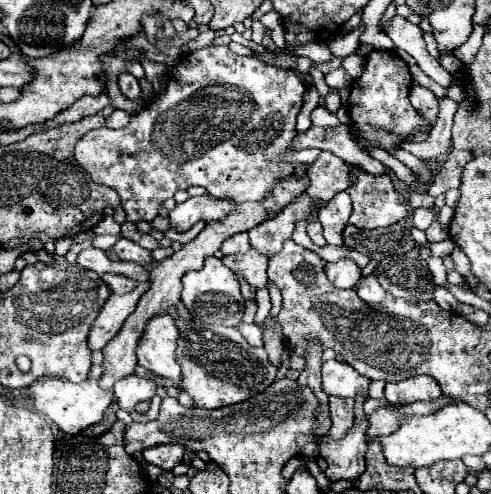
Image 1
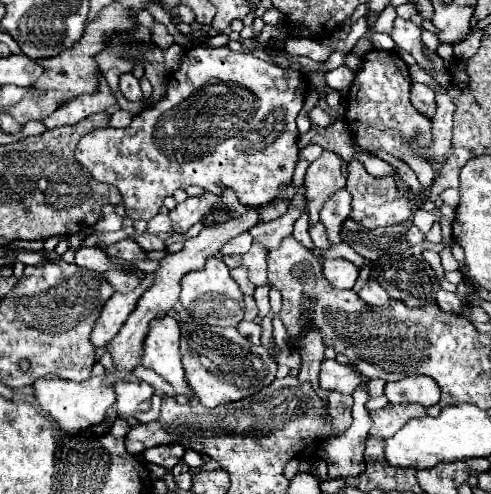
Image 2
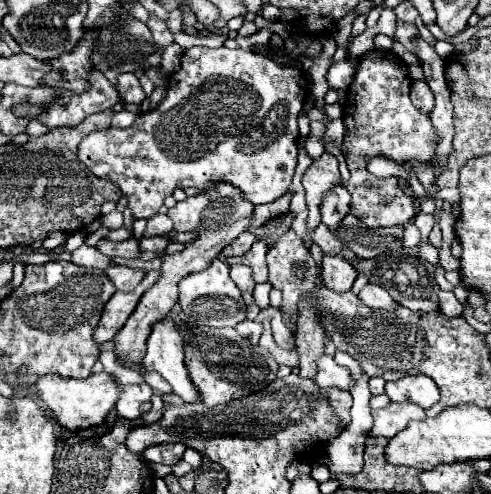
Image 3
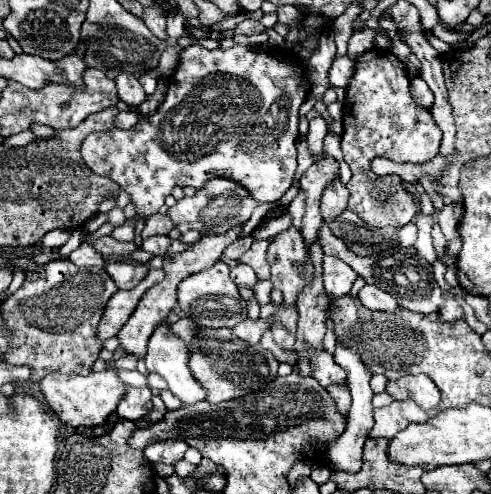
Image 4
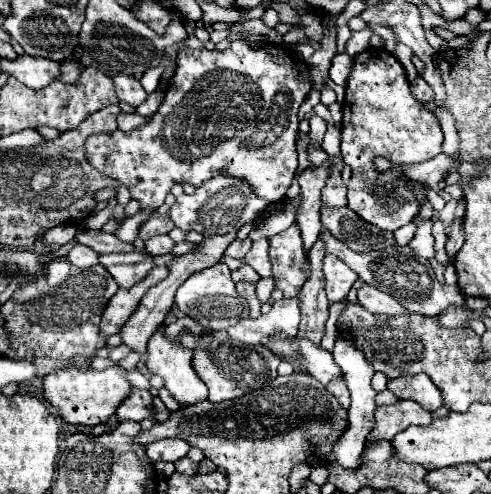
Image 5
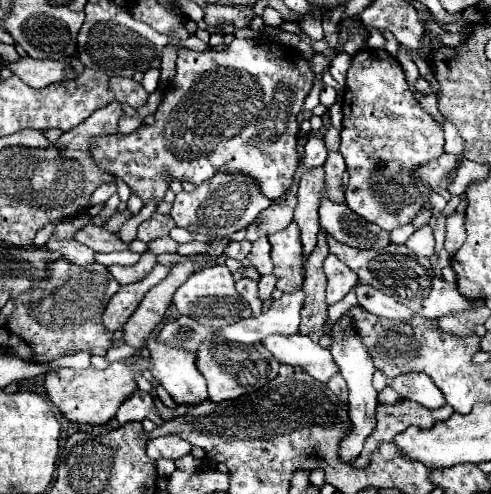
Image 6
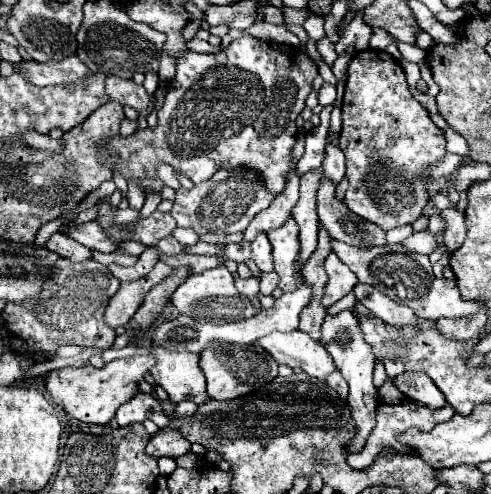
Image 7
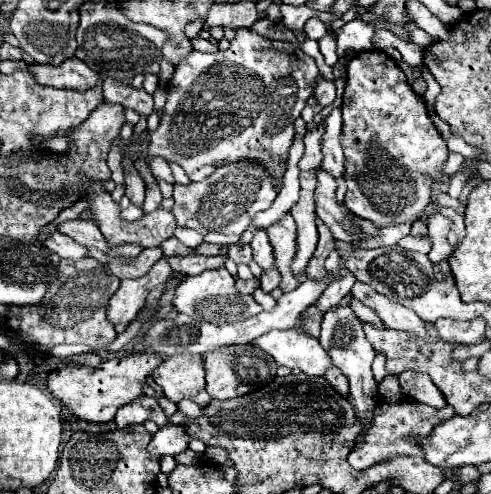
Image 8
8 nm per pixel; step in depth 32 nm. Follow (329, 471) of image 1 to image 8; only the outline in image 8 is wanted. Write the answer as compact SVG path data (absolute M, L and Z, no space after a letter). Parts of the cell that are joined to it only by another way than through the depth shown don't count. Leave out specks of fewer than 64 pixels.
M338 308L338 310L328 310L322 320L322 334L320 334L320 344L324 350L328 350L332 362L336 368L342 370L342 374L350 382L350 404L354 404L356 418L360 420L364 436L364 428L368 428L368 416L372 416L372 408L378 404L378 386L372 376L372 360L376 356L372 344L366 340L364 330L362 330L362 320L352 312L352 308Z

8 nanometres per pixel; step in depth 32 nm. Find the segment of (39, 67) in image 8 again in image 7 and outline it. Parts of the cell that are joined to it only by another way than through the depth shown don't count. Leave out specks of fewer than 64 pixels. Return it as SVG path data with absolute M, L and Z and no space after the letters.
M70 56L68 60L60 62L36 62L36 60L22 60L14 64L14 70L20 72L30 84L34 86L52 86L52 84L70 84L80 82L88 76L88 68L80 62L78 56Z

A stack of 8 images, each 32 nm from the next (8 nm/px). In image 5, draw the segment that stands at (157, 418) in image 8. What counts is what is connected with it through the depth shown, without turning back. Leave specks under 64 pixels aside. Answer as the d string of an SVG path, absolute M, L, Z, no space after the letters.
M132 388L132 392L126 396L126 400L122 400L122 404L116 410L116 416L120 422L124 420L134 420L134 422L142 422L146 418L152 420L152 394L150 390L138 390Z

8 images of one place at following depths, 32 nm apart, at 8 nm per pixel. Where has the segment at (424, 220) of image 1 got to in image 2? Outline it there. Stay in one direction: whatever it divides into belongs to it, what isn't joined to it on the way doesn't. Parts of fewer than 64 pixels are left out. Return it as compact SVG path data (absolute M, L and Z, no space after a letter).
M418 208L418 210L414 210L414 220L412 220L412 222L426 234L426 232L430 230L430 226L436 222L436 214Z

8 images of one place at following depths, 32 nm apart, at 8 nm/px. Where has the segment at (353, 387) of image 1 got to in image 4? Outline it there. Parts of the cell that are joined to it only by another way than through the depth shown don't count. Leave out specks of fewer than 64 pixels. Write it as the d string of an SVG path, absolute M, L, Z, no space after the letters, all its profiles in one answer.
M312 352L312 370L314 370L314 378L318 380L318 384L322 388L328 388L330 384L340 384L346 386L346 376L344 368L340 368L334 358L328 352Z

